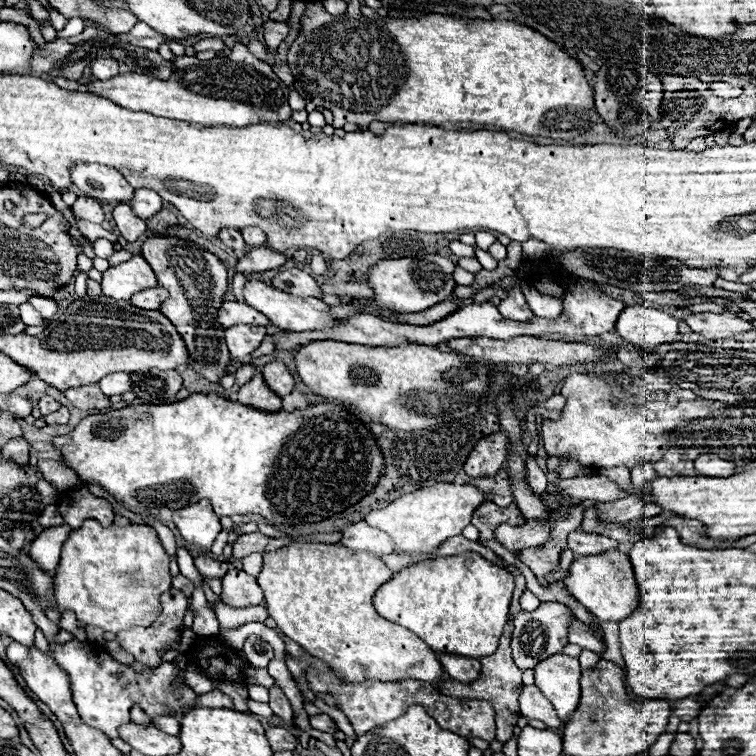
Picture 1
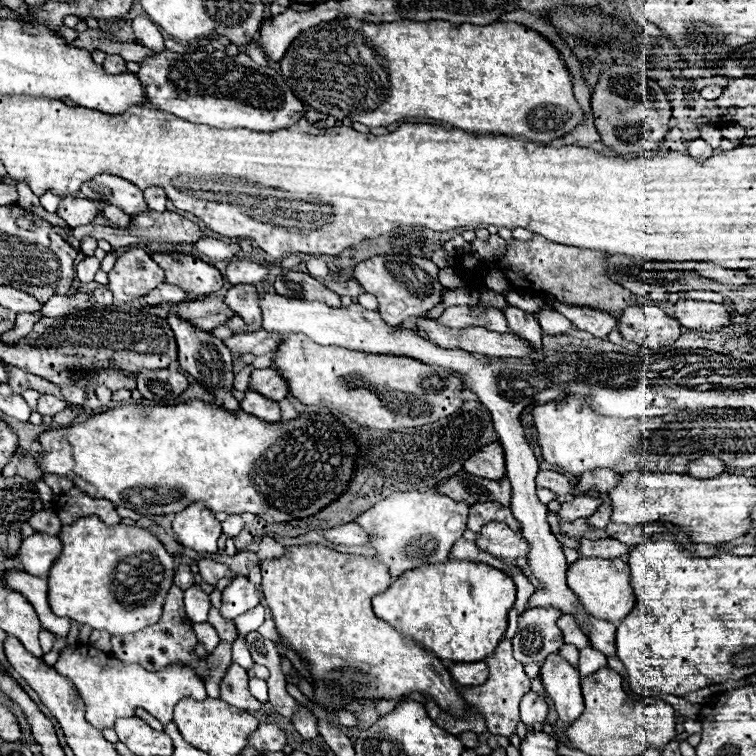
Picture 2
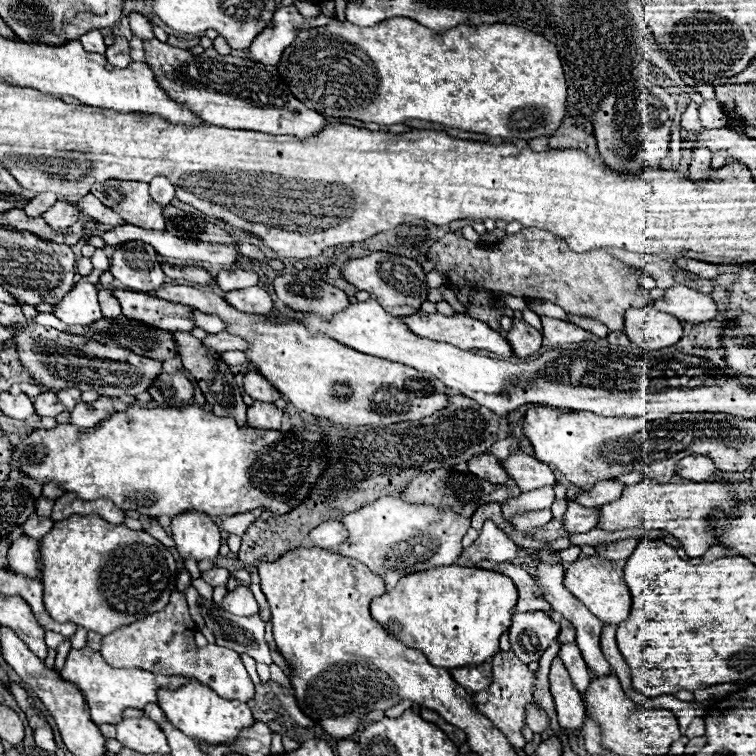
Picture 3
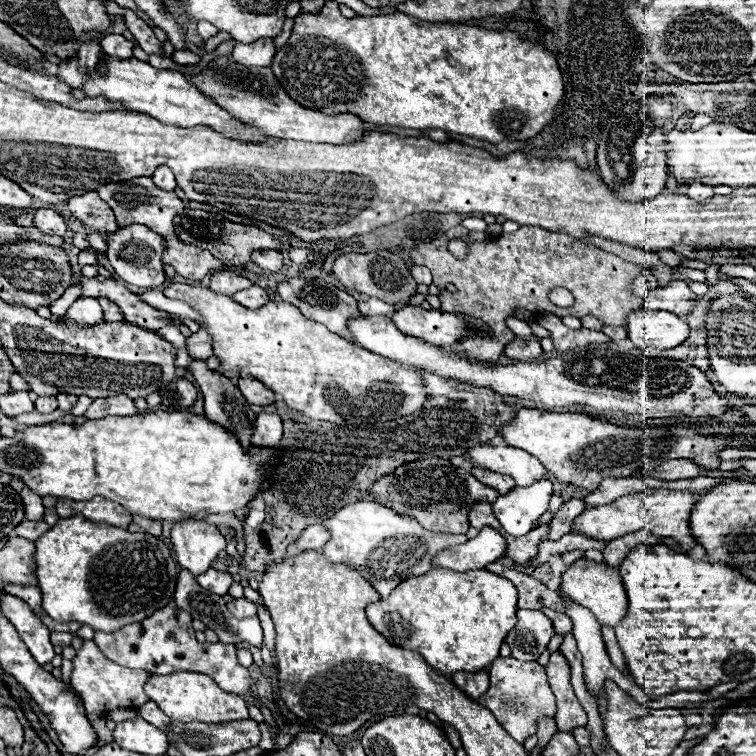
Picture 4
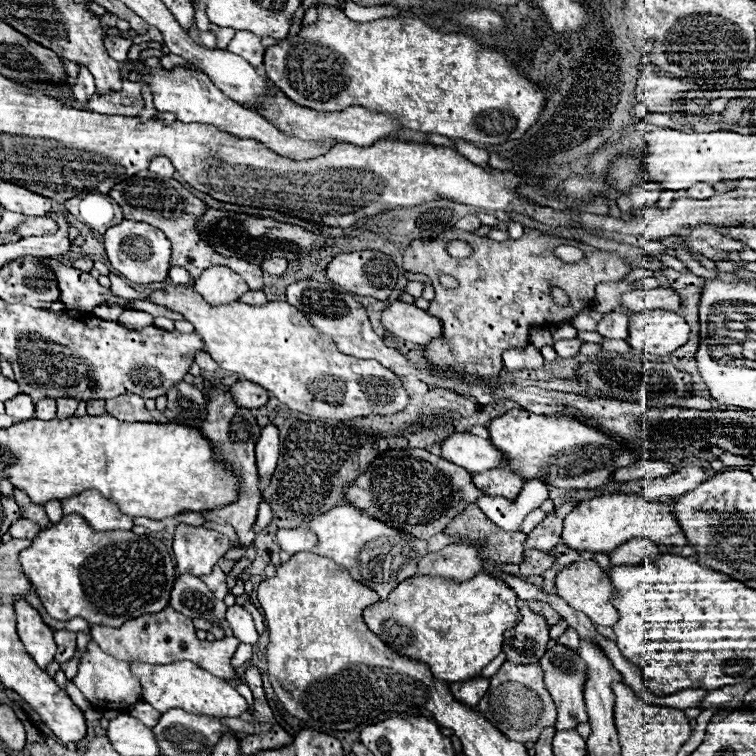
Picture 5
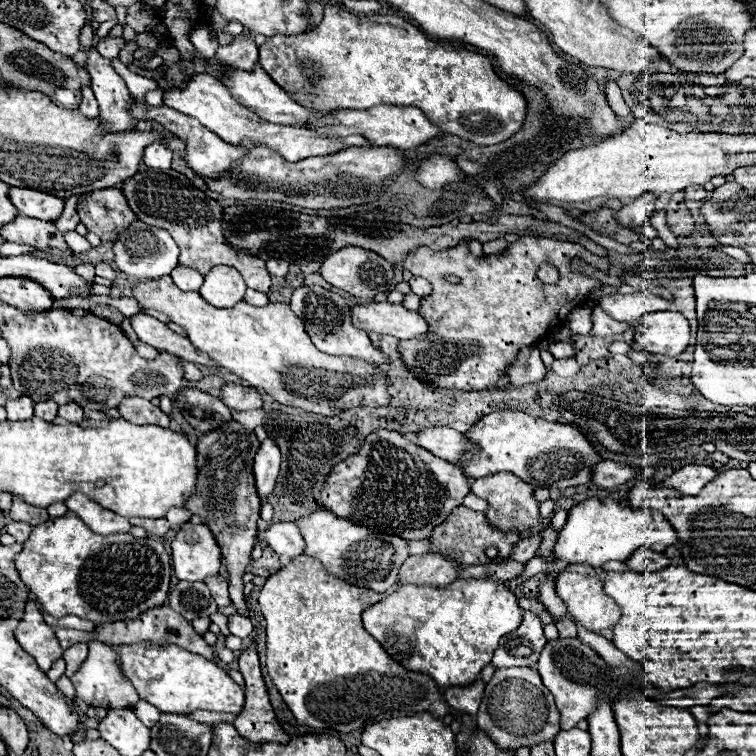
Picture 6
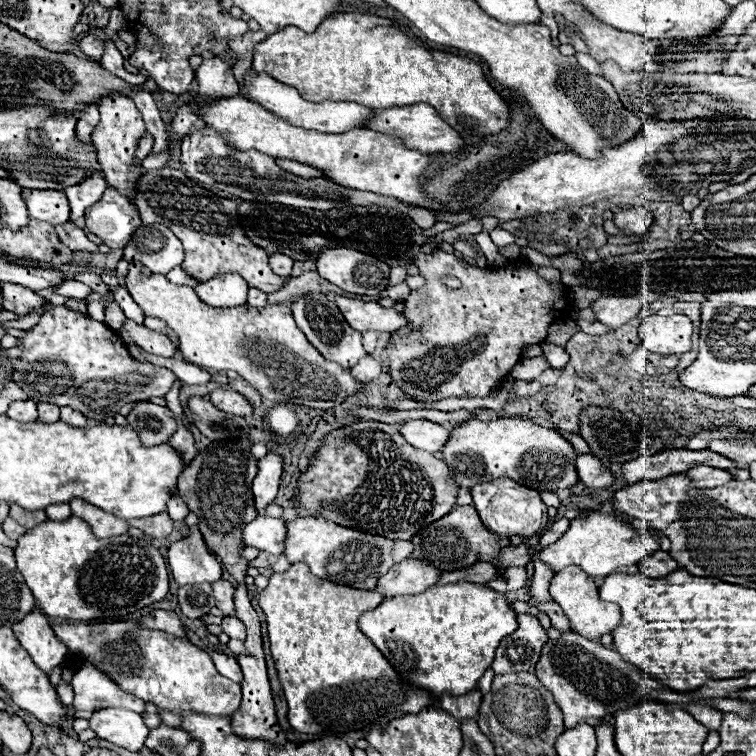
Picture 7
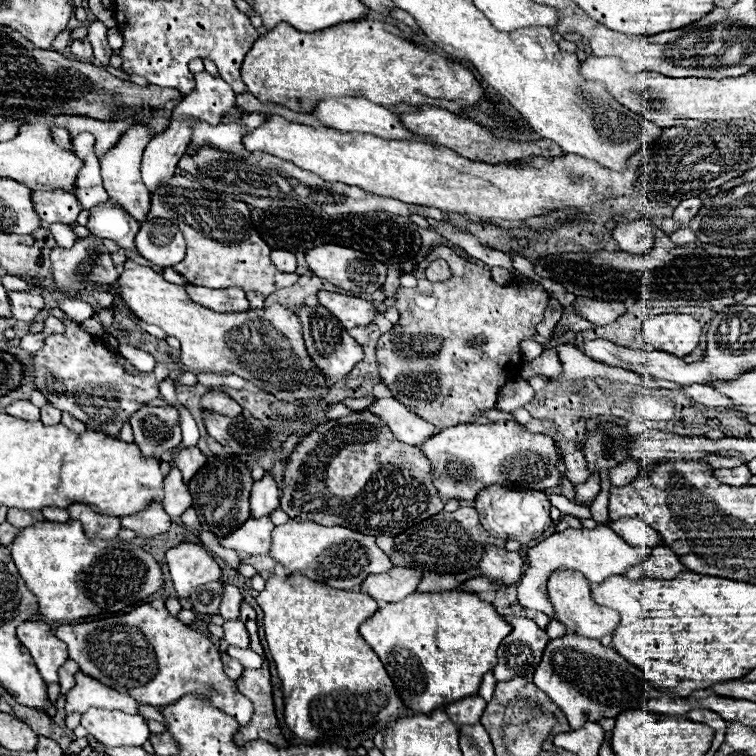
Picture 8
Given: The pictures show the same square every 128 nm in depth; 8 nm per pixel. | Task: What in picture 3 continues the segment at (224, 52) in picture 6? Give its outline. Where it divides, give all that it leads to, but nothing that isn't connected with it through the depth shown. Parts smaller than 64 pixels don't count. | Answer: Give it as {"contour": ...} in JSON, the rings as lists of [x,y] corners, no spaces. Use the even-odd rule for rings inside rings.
{"contour":[[[296,6],[278,8],[272,16],[272,22],[254,38],[250,46],[250,58],[264,62],[268,66],[276,66],[280,62],[282,52],[294,42],[298,30],[308,30],[316,26],[326,26],[328,16],[320,14],[316,20],[306,20]]]}

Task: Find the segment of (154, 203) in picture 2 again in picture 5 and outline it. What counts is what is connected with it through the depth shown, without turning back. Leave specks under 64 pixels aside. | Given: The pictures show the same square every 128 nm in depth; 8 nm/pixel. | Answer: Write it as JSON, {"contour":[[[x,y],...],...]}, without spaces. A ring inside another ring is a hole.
{"contour":[[[158,156],[158,158],[154,158],[154,160],[150,162],[150,172],[154,172],[158,178],[170,180],[170,178],[174,176],[174,166],[172,166],[172,162],[170,162],[168,158]]]}

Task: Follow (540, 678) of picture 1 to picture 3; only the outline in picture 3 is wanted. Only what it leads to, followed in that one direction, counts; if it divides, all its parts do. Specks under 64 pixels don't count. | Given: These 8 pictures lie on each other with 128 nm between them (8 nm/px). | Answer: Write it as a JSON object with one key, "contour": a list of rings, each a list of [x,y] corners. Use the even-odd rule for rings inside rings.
{"contour":[[[560,658],[552,660],[550,668],[550,692],[554,696],[558,722],[566,730],[580,730],[586,718],[586,708],[580,692],[574,688],[570,674]]]}

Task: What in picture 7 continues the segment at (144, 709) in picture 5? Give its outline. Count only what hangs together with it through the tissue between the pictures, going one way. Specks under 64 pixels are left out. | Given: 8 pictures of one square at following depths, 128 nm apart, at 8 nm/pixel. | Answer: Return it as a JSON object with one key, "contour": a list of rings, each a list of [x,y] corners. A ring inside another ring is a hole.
{"contour":[[[146,704],[146,710],[144,710],[144,722],[146,722],[146,726],[148,728],[156,728],[162,720],[160,720],[160,714],[158,714],[160,710],[154,706],[154,704]]]}

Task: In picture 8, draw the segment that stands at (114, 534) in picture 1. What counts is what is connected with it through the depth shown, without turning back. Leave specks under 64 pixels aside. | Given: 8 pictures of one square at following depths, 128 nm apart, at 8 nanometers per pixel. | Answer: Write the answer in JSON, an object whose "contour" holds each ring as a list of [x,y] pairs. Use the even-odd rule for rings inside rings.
{"contour":[[[74,520],[36,522],[20,530],[10,550],[28,590],[38,598],[40,614],[54,622],[126,610],[164,584],[160,564],[142,546],[118,538],[114,542],[86,538],[82,524]]]}

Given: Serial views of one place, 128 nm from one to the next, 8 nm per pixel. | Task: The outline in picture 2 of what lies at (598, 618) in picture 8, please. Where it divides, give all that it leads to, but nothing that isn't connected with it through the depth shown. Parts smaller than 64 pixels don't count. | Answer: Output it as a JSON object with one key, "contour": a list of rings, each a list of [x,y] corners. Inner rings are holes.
{"contour":[[[580,558],[568,566],[566,580],[570,590],[584,604],[586,612],[594,618],[618,624],[636,606],[636,594],[630,586],[630,568],[622,558],[614,558],[610,562],[604,558]]]}

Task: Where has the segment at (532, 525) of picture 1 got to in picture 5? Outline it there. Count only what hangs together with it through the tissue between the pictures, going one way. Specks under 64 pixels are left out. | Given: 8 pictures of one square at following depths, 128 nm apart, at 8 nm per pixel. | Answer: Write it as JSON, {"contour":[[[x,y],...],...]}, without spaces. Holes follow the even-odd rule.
{"contour":[[[470,542],[450,544],[440,552],[430,552],[418,564],[418,576],[444,576],[454,580],[468,580],[482,570],[480,548]]]}

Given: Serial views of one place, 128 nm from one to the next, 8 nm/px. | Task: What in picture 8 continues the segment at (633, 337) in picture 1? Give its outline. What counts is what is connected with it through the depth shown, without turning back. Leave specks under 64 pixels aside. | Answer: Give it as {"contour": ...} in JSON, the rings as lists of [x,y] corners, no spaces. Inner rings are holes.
{"contour":[[[658,314],[648,318],[642,326],[646,344],[678,358],[690,354],[696,348],[700,332],[700,322],[688,314]]]}

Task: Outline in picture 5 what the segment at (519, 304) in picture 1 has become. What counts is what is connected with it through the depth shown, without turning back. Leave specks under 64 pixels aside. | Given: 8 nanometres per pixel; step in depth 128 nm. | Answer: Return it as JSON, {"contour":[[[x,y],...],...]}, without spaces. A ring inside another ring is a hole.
{"contour":[[[532,344],[524,346],[524,348],[510,348],[504,352],[504,366],[510,370],[510,372],[516,372],[516,370],[538,370],[544,366],[544,358],[540,354],[540,350],[536,350]]]}

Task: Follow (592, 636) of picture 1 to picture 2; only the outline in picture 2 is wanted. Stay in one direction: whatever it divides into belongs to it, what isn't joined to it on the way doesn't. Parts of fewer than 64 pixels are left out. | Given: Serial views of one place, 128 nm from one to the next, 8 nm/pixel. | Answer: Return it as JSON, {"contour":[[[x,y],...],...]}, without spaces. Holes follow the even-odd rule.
{"contour":[[[564,614],[564,616],[558,620],[558,626],[560,626],[562,634],[564,634],[566,644],[574,644],[576,648],[586,648],[586,646],[590,646],[590,640],[588,640],[586,634],[582,632],[582,628],[580,628],[580,624],[576,622],[574,616]]]}

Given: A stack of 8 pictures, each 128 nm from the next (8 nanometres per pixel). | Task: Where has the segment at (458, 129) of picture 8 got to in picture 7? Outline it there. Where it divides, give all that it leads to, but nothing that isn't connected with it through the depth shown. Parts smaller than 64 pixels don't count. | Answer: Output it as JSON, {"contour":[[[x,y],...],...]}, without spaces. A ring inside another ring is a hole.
{"contour":[[[422,104],[420,106],[394,106],[392,110],[374,110],[374,116],[362,128],[376,130],[386,136],[398,138],[398,140],[402,140],[402,144],[406,148],[418,150],[422,154],[456,152],[464,144],[464,140],[460,138],[460,134],[456,130],[450,130],[450,126],[446,126],[446,122],[442,122],[442,118],[438,118],[438,114],[434,114],[434,110],[430,110],[430,106],[422,106]]]}

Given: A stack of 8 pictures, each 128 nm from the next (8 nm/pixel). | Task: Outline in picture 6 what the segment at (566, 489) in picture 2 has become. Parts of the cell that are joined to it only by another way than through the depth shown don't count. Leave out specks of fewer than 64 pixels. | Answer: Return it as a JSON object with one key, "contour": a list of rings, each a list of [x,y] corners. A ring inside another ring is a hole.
{"contour":[[[424,428],[416,436],[418,444],[430,450],[434,456],[448,462],[458,462],[464,452],[478,452],[480,446],[474,446],[462,432],[452,428]]]}

